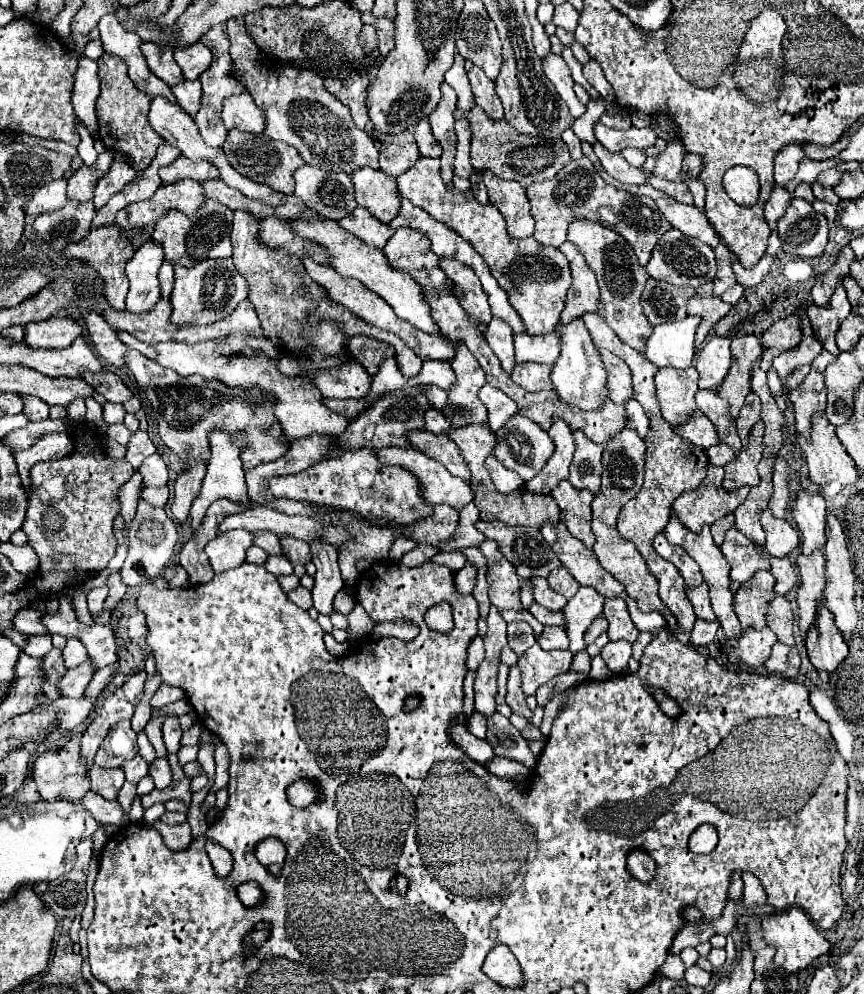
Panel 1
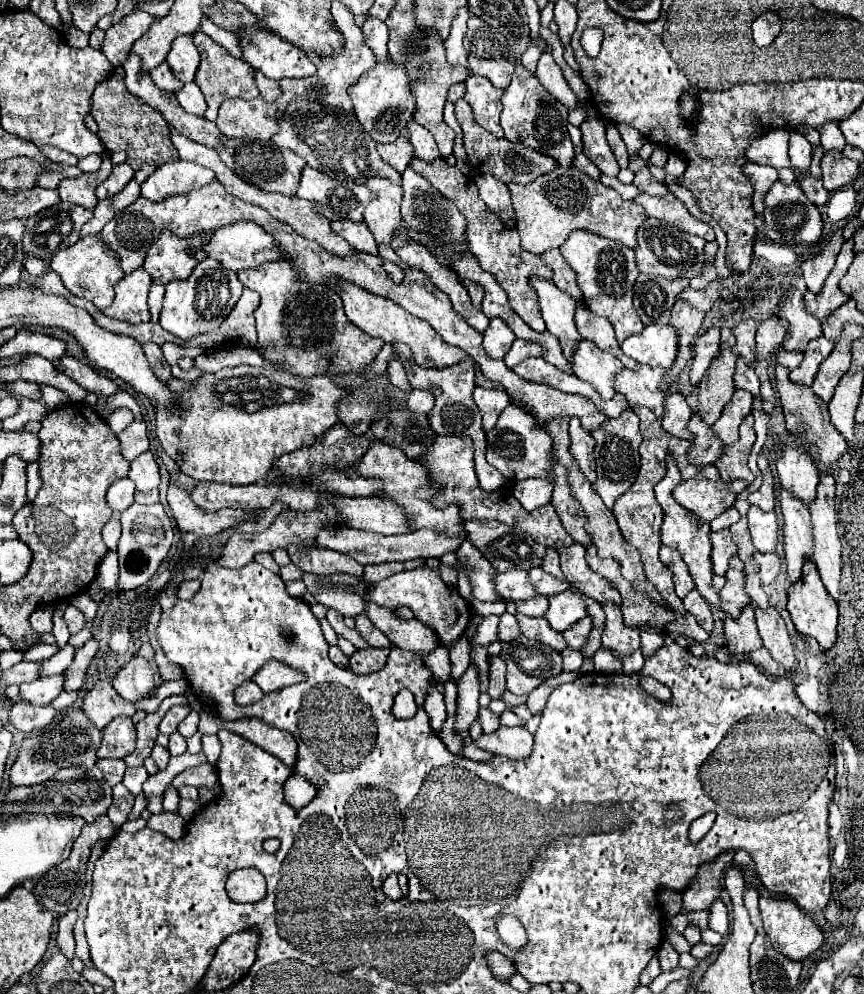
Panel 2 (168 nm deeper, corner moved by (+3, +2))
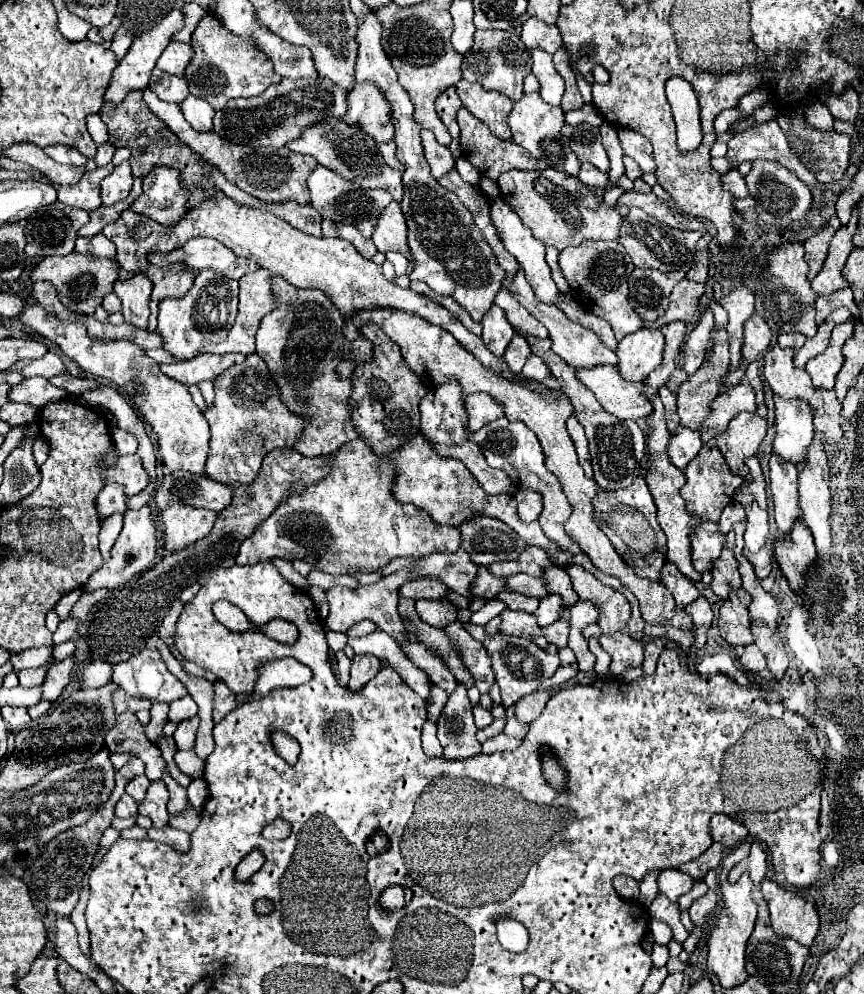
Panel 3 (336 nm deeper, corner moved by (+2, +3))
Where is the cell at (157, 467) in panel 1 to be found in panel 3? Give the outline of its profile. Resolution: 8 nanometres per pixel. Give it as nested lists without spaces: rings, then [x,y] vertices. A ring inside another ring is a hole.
[[[120,455],[116,465],[106,469],[104,477],[106,477],[106,483],[124,485],[128,497],[140,493],[150,481],[148,471],[142,467],[142,459],[138,455]]]

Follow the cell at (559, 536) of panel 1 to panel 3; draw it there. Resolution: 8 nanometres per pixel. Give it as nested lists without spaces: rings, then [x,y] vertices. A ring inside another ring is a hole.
[[[570,565],[568,575],[572,577],[572,587],[580,599],[592,601],[600,609],[598,625],[602,633],[622,631],[630,619],[630,603],[616,589],[600,583],[592,573],[580,565]]]

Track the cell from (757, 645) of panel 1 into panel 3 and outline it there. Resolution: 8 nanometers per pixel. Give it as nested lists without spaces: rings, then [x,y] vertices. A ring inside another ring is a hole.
[[[740,587],[738,591],[730,591],[728,601],[722,603],[720,607],[720,617],[718,617],[718,629],[724,641],[730,645],[750,645],[754,643],[752,633],[750,633],[750,607],[752,597]]]

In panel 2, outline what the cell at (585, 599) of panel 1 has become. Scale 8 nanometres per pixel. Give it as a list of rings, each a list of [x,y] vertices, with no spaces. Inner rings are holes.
[[[571,590],[555,594],[555,596],[549,596],[547,600],[549,600],[549,610],[547,610],[545,620],[557,632],[567,630],[573,622],[577,622],[583,616],[587,616],[585,602],[581,600],[579,594],[571,592]]]

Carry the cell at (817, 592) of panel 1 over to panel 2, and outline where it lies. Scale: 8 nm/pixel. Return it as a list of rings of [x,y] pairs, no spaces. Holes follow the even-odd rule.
[[[781,486],[779,504],[783,512],[783,550],[787,562],[787,576],[789,582],[797,582],[801,578],[803,562],[811,560],[813,556],[811,516],[807,512],[807,506]]]

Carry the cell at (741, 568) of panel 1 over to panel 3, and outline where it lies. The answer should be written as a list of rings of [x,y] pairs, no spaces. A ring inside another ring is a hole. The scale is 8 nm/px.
[[[700,521],[700,527],[692,533],[692,563],[698,573],[712,571],[714,561],[720,559],[726,537],[718,531],[716,523]]]

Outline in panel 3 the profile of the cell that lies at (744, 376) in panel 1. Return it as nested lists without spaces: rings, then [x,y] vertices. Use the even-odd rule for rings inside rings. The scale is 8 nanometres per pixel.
[[[712,303],[710,305],[712,313],[714,313],[714,321],[716,321],[716,331],[712,333],[712,343],[710,343],[710,349],[708,349],[708,355],[702,363],[702,367],[690,375],[678,389],[678,415],[680,415],[680,423],[684,427],[692,427],[692,429],[700,429],[702,421],[710,415],[712,411],[712,401],[724,391],[724,375],[728,373],[728,367],[730,367],[730,353],[728,353],[728,331],[726,331],[726,325],[728,325],[728,315],[726,311],[722,309],[722,305],[718,303]]]

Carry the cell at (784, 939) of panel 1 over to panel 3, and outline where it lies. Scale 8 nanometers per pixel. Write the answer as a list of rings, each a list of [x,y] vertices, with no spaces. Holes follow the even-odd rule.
[[[768,879],[762,881],[762,895],[770,909],[774,933],[810,947],[818,933],[818,911],[814,903],[806,895]]]

